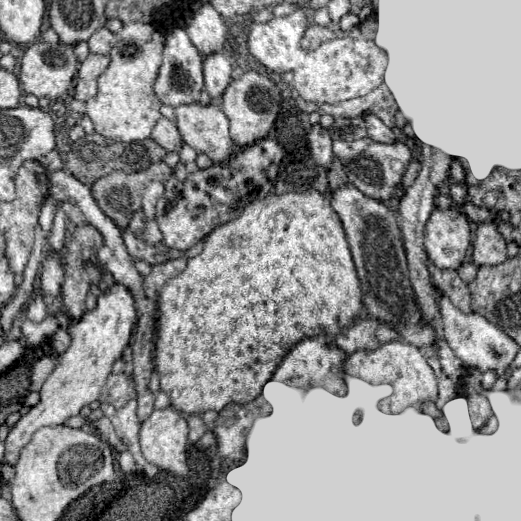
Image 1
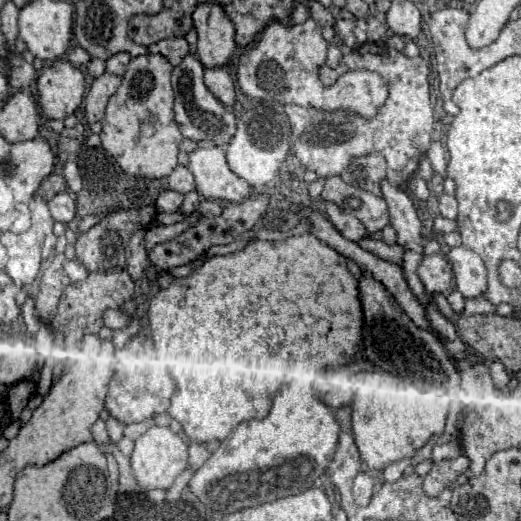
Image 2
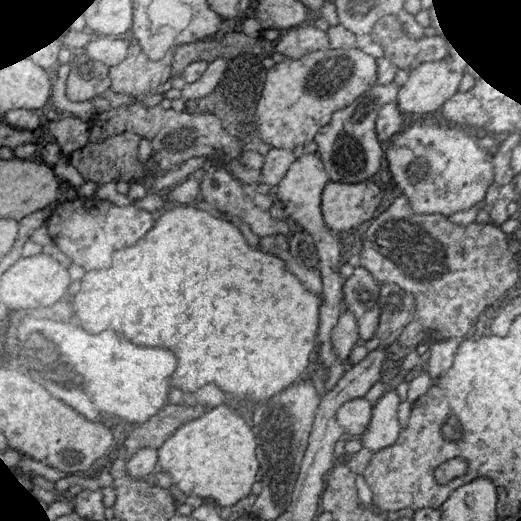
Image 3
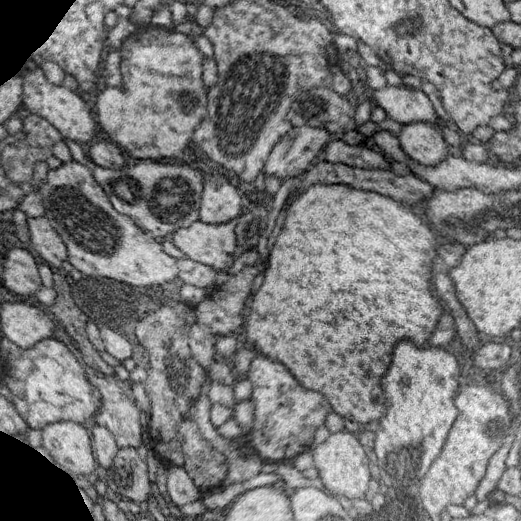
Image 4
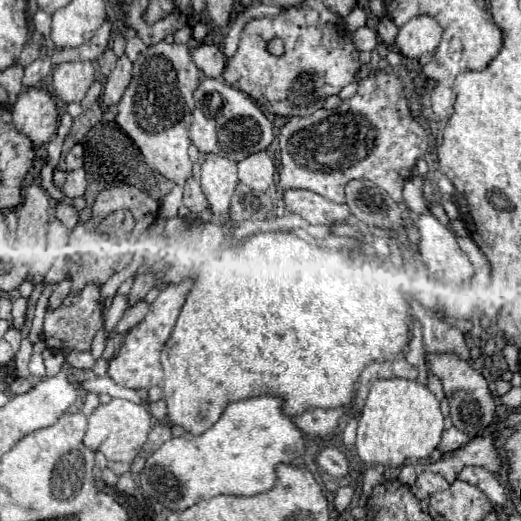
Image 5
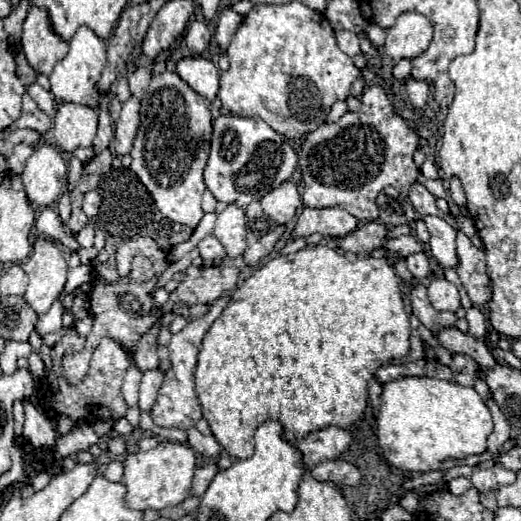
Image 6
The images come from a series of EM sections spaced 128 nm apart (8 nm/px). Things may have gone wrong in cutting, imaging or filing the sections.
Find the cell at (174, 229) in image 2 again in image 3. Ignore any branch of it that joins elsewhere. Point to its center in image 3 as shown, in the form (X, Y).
(263, 202)

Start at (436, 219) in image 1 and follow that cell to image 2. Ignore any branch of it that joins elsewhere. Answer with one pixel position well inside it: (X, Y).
(436, 273)

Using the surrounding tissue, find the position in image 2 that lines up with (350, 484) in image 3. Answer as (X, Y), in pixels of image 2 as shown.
(485, 320)

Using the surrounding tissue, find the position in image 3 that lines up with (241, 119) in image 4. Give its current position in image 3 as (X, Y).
(400, 245)

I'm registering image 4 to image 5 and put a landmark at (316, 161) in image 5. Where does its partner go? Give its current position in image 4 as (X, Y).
(255, 132)

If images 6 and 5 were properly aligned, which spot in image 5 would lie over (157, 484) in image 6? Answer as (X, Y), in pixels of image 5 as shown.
(107, 433)

